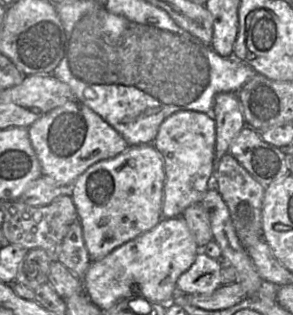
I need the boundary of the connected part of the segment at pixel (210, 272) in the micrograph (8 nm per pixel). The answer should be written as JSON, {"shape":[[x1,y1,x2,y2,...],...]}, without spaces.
{"shape":[[199,251,192,266,178,278,178,293,212,294,222,285,222,265,222,260,212,259,203,251]]}

